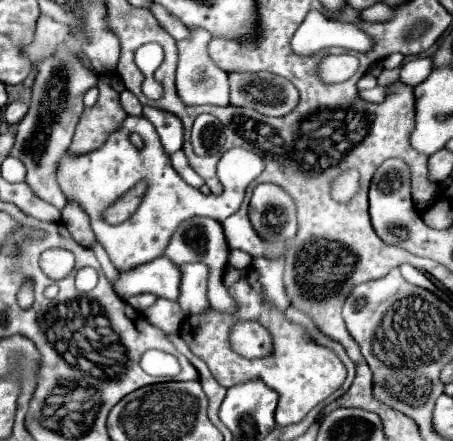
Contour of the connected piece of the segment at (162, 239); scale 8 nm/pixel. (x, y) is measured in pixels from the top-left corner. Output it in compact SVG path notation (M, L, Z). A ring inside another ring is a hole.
M126 116L122 126L116 132L112 132L98 150L92 150L88 154L64 152L56 168L56 180L66 200L80 204L80 208L90 216L96 240L108 252L112 264L118 270L128 270L136 264L146 264L148 260L158 258L168 244L168 236L172 236L176 224L180 224L182 220L188 220L192 216L208 216L222 222L240 208L246 186L254 182L264 170L264 158L240 146L226 150L222 158L226 158L226 188L220 196L206 196L200 190L186 184L180 178L180 174L172 168L152 122L144 116ZM132 132L142 134L144 148L136 148L134 144L130 144L128 136ZM138 182L146 182L148 188L134 216L122 222L120 228L106 224L100 218L100 210L106 210L114 200L118 200L126 190L130 190Z

